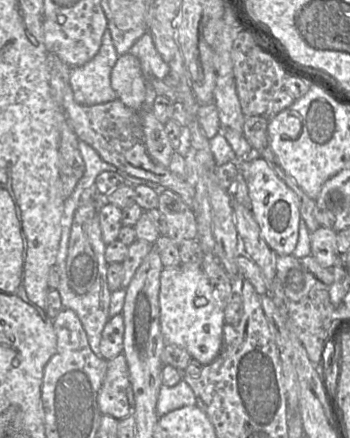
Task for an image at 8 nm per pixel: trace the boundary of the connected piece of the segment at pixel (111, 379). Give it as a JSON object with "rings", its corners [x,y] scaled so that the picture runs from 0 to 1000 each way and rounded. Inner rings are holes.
{"rings":[[[343,808],[306,824],[306,847],[280,895],[291,947],[351,959],[380,938],[380,900],[360,820]]]}

